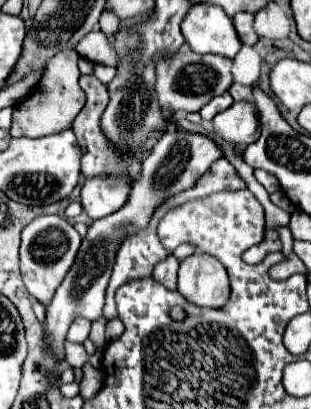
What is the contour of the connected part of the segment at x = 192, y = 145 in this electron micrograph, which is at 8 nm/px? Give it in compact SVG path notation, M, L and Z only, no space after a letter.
M179 129L165 133L165 137L161 137L155 143L151 153L143 161L141 175L133 183L127 203L119 211L111 213L109 217L97 219L89 225L89 231L79 247L73 267L69 269L67 277L55 291L53 301L47 305L45 345L51 347L59 355L59 361L65 359L63 341L65 341L65 333L67 333L71 321L75 317L85 317L91 321L101 319L101 309L103 309L103 301L105 301L105 289L109 285L111 265L115 261L117 249L121 247L121 241L125 241L125 237L129 237L133 233L139 233L141 229L147 229L151 213L155 213L155 209L161 207L163 201L167 201L169 197L173 197L185 189L191 189L197 183L197 179L209 169L209 165L221 157L223 157L223 153L219 151L219 147L207 137L193 135L189 131L179 131Z

